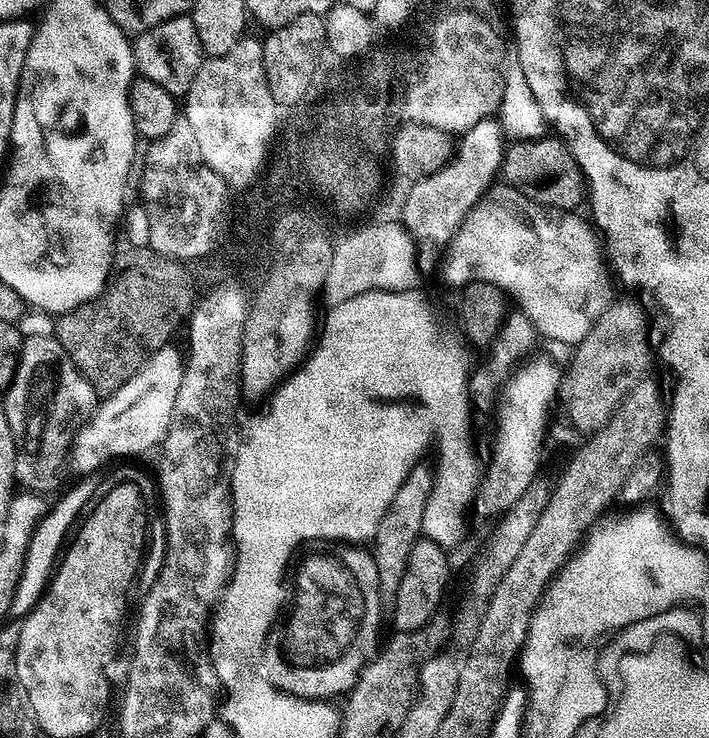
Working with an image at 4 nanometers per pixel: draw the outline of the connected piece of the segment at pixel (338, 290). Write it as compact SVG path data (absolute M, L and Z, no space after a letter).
M403 223L368 224L335 245L322 285L325 305L341 304L363 292L408 290L416 280L417 241Z

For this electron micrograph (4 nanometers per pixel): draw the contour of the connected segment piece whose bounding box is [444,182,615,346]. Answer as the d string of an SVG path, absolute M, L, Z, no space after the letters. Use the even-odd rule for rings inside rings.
M504 182L501 185L501 188L493 187L473 205L452 235L446 245L448 253L444 256L444 280L457 286L480 281L517 294L519 309L530 318L541 337L575 346L590 332L615 297L601 237L597 229L577 213L541 208L531 204L529 198L512 184Z

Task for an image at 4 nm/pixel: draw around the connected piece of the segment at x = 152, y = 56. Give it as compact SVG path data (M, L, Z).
M191 15L175 16L150 30L139 33L132 44L132 57L136 59L137 73L143 79L150 82L158 82L162 90L166 90L171 96L180 98L190 90L191 83L194 82L195 75L202 67L206 59L202 50L202 42L198 42L198 30L194 30L194 22Z

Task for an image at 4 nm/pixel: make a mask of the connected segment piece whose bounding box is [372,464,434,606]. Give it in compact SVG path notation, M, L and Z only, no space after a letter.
M424 464L412 468L375 529L376 548L373 547L372 559L379 578L380 599L385 605L395 603L398 586L401 585L402 574L405 573L406 562L409 561L410 550L421 539L426 502L432 492L433 479L431 469L424 467Z

